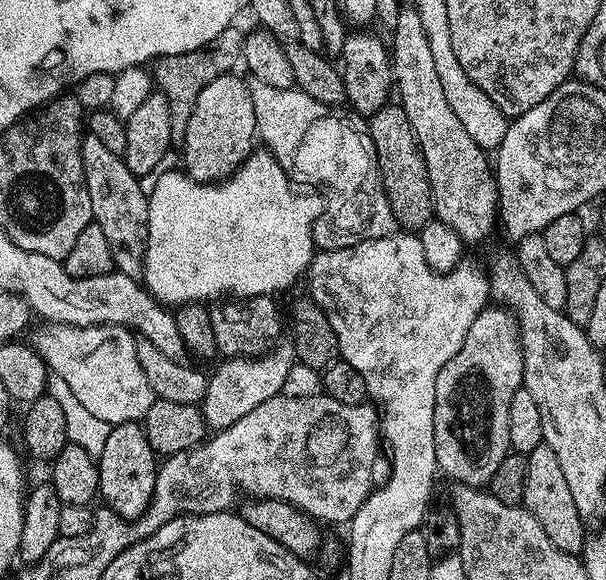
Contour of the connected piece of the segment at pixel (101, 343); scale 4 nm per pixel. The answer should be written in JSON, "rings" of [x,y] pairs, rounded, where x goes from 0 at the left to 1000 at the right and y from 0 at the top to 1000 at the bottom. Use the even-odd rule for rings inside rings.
{"rings":[[[74,555],[66,562],[69,566],[53,586],[61,609],[86,647],[112,660],[145,712],[183,733],[238,726],[256,684],[249,659],[243,659],[243,645],[236,645],[236,631],[229,631],[226,586],[215,567],[200,566],[195,559],[117,562]]]}

